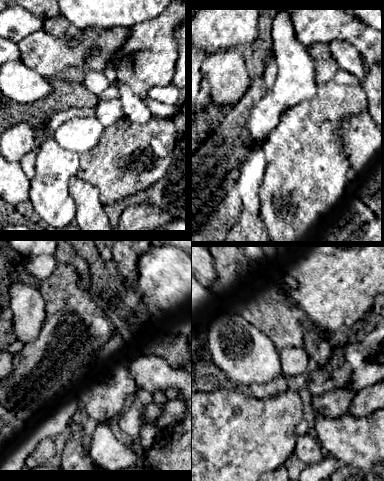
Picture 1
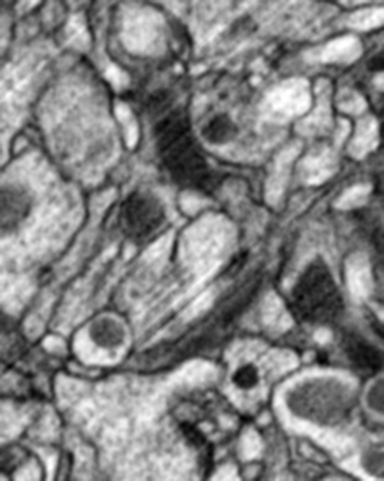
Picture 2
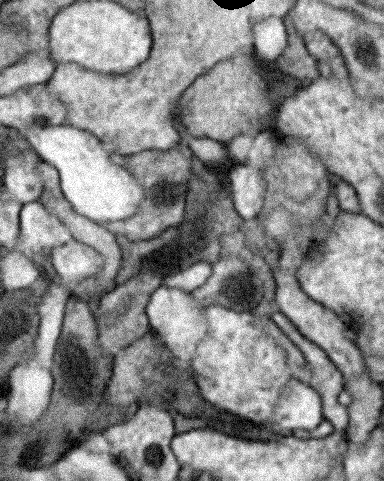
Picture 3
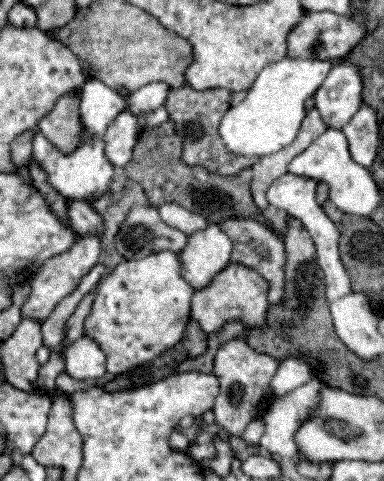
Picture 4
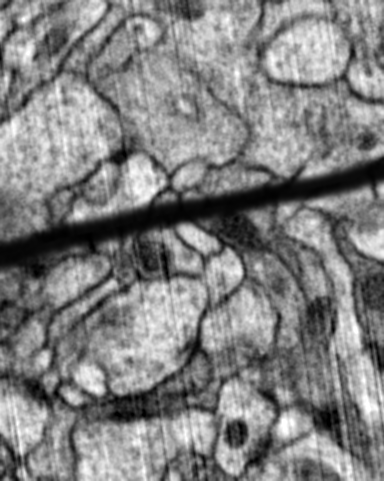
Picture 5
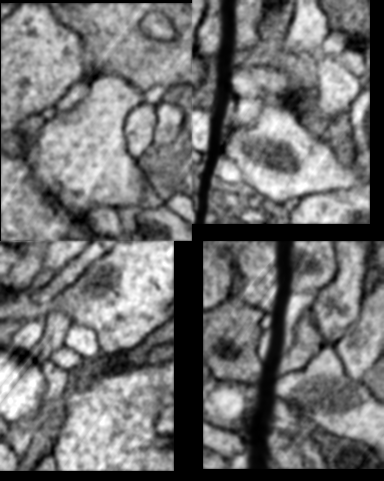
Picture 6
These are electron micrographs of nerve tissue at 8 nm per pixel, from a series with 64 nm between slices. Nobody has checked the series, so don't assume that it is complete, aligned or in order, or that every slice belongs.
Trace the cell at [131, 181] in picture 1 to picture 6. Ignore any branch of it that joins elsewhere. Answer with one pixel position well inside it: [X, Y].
[226, 337]

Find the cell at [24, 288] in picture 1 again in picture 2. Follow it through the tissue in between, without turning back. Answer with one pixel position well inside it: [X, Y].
[360, 288]

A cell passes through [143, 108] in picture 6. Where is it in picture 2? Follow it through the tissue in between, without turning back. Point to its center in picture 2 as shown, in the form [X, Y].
[124, 113]

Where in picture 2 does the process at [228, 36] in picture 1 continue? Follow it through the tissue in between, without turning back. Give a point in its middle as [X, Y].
[224, 31]

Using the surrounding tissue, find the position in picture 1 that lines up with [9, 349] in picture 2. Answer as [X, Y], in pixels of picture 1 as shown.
[344, 367]

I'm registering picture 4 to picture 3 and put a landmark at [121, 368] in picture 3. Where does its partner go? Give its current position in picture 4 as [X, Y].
[260, 303]

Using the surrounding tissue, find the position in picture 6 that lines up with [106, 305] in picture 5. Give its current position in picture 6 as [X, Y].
[93, 268]

